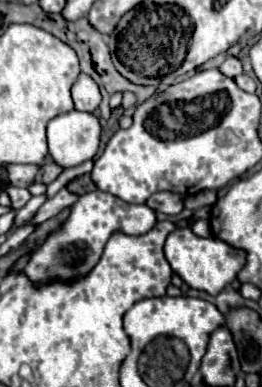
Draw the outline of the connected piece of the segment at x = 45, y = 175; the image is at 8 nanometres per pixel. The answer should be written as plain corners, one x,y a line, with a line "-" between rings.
54,162
45,164
36,175
35,182
40,182
45,185
50,184
61,174
63,170
64,168

